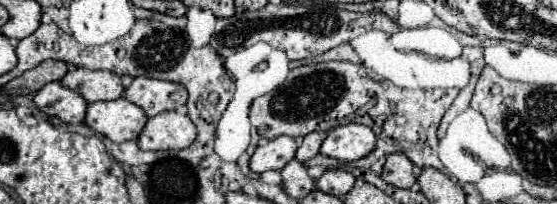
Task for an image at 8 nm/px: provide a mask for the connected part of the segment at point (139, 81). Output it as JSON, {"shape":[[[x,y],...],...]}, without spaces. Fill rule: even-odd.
{"shape":[[[140,76],[134,78],[132,84],[124,90],[124,98],[140,106],[146,112],[146,116],[156,116],[164,110],[184,106],[188,100],[188,92],[186,88],[182,88],[182,84]]]}

